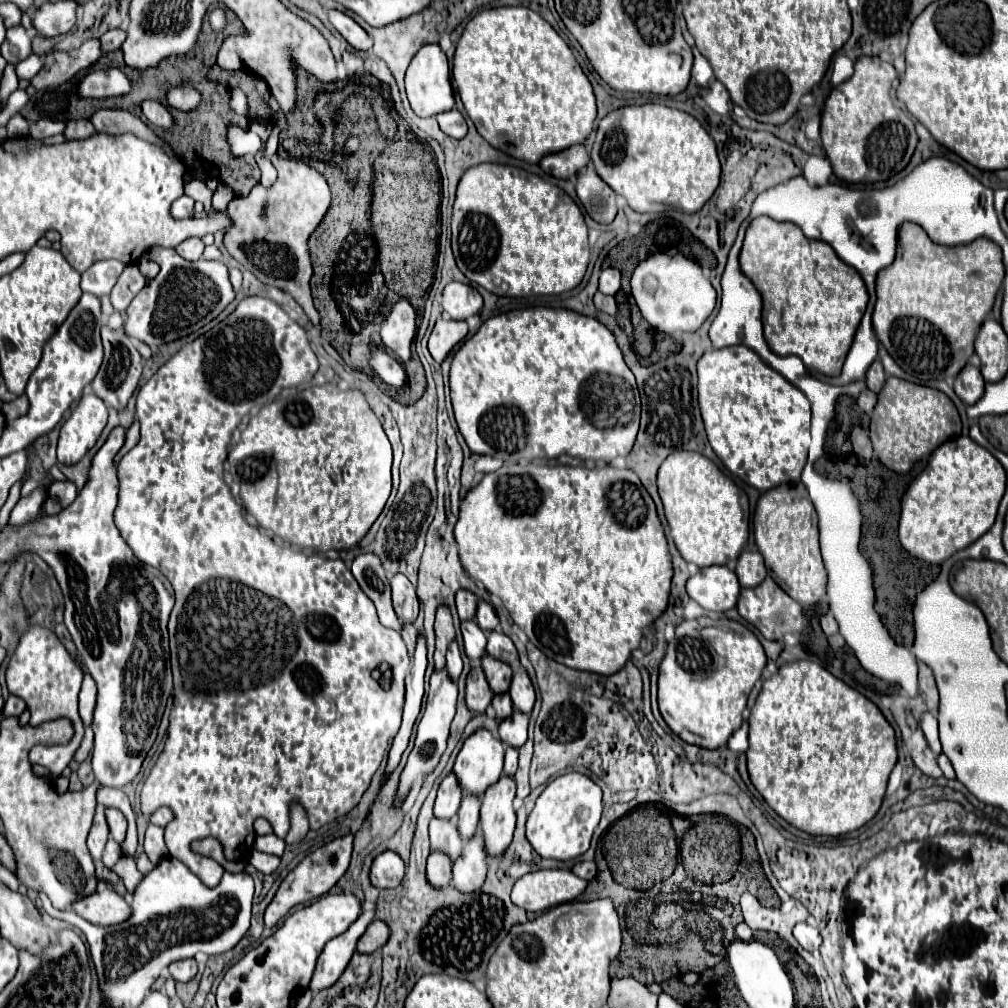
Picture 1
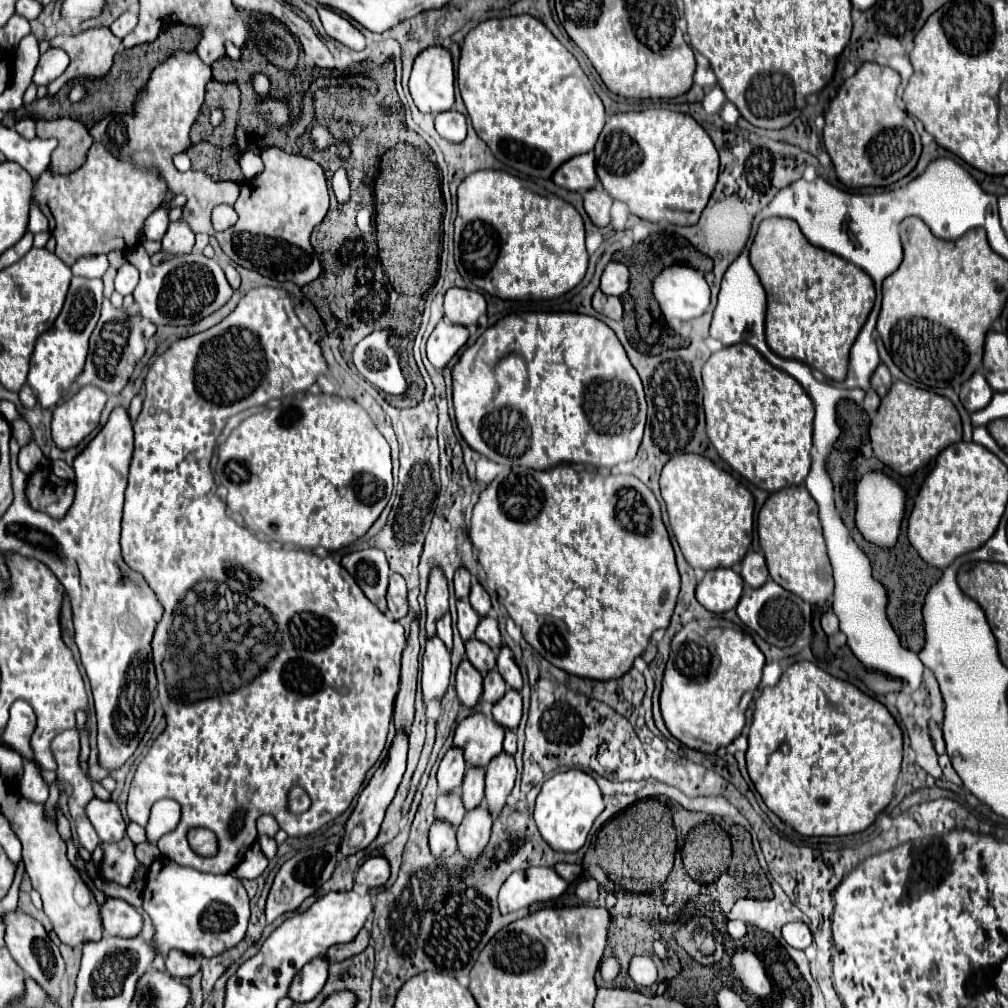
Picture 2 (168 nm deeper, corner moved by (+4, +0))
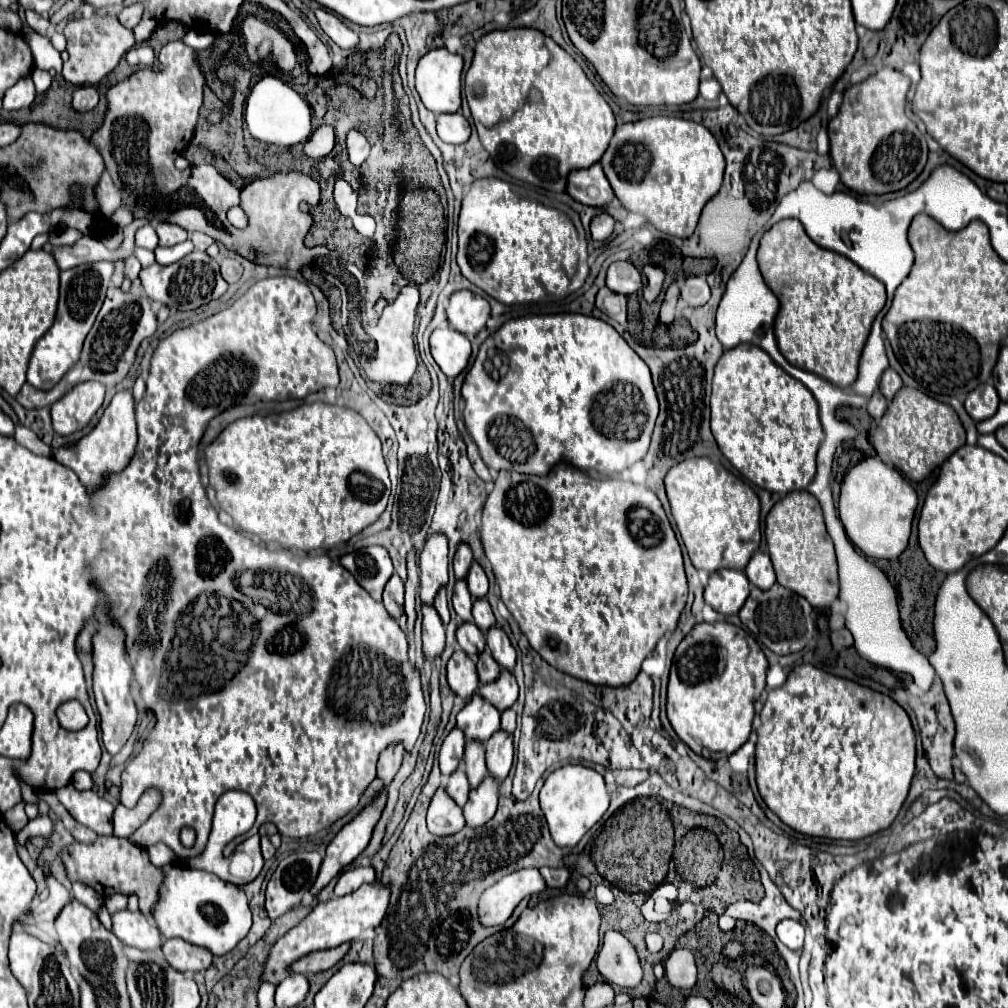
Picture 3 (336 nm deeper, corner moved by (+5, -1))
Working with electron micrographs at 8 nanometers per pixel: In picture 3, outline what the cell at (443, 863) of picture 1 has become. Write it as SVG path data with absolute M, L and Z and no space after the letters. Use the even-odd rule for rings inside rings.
M438 788L428 808L428 830L434 836L452 836L462 828L464 828L462 808L456 806L452 798L448 798L444 788Z

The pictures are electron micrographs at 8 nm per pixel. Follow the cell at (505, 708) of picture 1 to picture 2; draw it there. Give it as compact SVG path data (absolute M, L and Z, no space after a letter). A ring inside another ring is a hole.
M495 669L489 671L483 679L483 699L489 703L495 703L501 695L505 695L505 691L507 691L505 679Z

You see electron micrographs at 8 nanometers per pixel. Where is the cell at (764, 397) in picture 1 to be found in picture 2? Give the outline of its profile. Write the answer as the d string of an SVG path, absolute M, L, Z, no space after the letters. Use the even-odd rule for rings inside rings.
M737 343L733 347L723 347L713 353L703 367L703 385L705 385L705 417L707 417L707 435L715 445L721 459L725 459L733 471L743 475L747 481L757 485L763 491L775 493L789 485L801 485L811 467L811 423L815 409L811 397L805 393L799 381L795 381L785 371L773 367L765 357L751 345Z

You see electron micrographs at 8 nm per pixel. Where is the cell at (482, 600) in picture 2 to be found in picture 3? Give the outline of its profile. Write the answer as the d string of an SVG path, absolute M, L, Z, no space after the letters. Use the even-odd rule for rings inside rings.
M476 562L472 564L466 582L468 582L468 590L470 590L470 594L474 598L486 598L486 594L488 594L488 578L486 578L484 570Z

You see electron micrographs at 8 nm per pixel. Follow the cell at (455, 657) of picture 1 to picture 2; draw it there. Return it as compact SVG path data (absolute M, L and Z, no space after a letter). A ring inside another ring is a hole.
M449 611L437 621L437 635L441 637L441 641L445 641L447 649L453 649L453 641L451 641L453 631L451 631L451 615L449 615Z

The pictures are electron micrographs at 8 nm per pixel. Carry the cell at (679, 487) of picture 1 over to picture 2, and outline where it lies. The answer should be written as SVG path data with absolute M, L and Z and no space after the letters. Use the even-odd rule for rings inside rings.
M681 455L673 457L663 471L661 471L661 495L667 503L669 521L673 527L673 533L677 537L677 543L689 561L691 567L699 567L703 571L717 569L717 567L731 567L739 563L751 541L753 541L753 511L755 511L755 499L749 493L745 485L741 485L731 473L719 469L711 459L703 455Z

